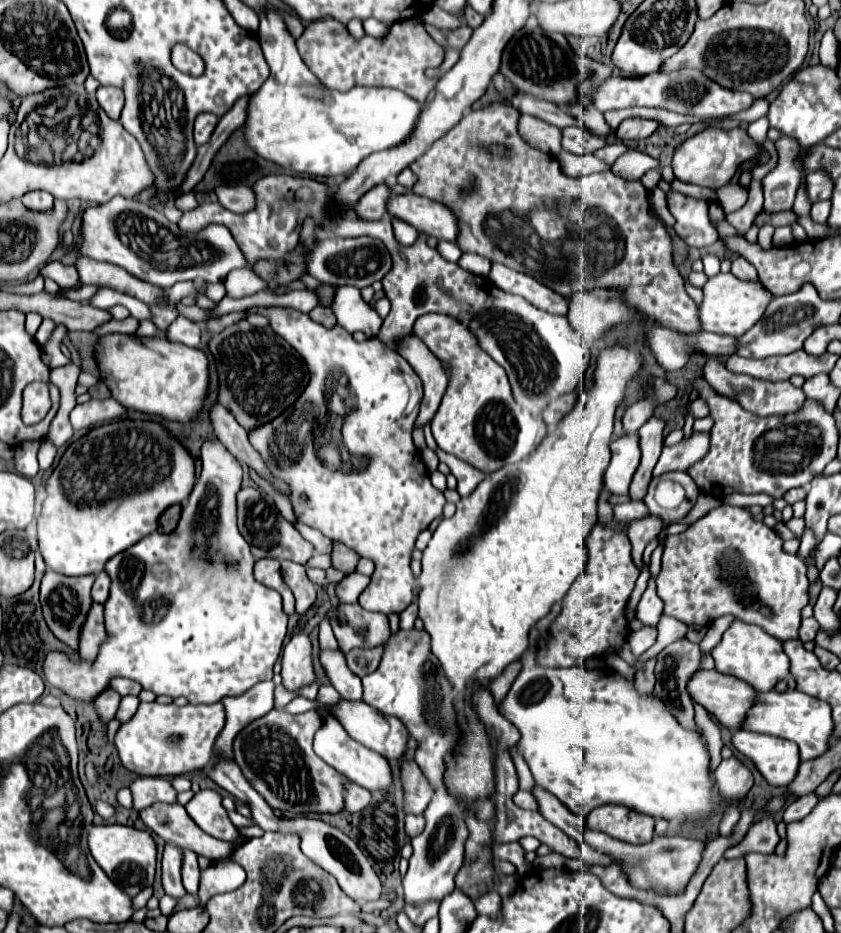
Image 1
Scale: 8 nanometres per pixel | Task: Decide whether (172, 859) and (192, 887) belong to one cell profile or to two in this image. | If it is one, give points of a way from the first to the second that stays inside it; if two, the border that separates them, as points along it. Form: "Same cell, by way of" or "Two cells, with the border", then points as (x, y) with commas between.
Two cells, with the border (183, 850), (181, 878), (187, 893)

